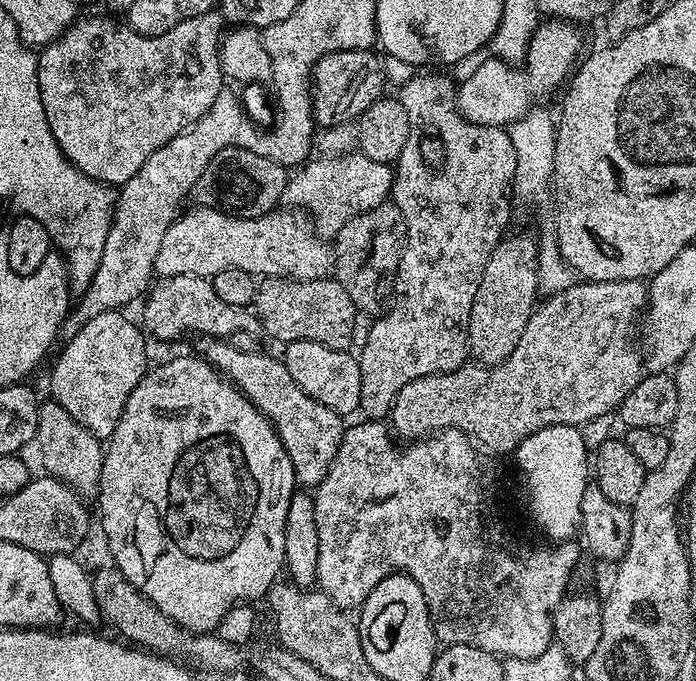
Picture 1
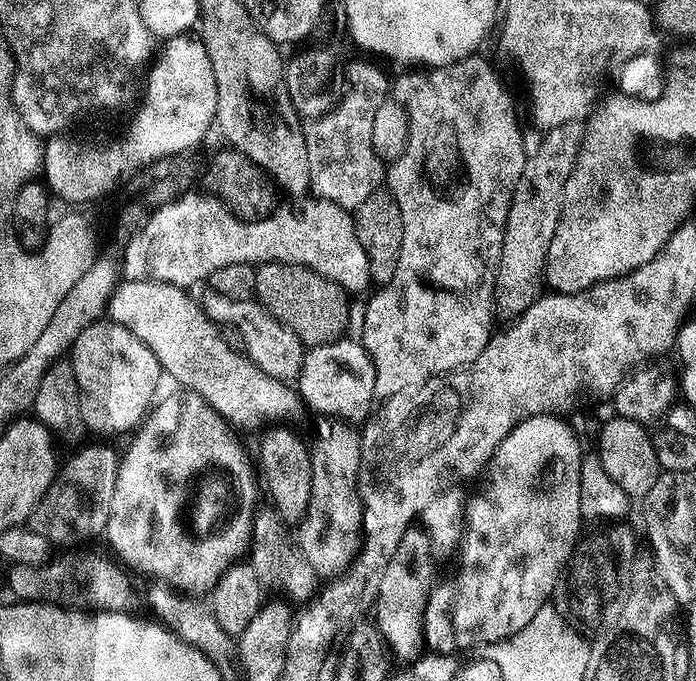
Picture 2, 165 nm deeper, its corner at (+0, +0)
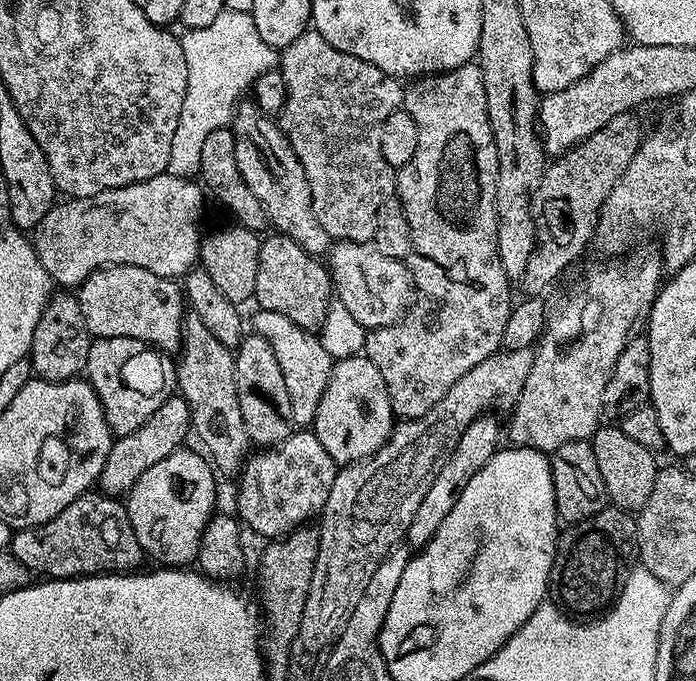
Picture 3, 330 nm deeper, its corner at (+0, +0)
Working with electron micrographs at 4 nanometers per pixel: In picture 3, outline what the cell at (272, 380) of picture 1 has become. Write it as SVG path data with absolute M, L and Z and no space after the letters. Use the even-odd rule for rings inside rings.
M111 264L108 268L99 268L90 273L78 285L78 299L86 330L94 338L134 338L164 354L176 354L180 351L180 330L186 315L186 299L181 285L175 279L150 274L142 266Z

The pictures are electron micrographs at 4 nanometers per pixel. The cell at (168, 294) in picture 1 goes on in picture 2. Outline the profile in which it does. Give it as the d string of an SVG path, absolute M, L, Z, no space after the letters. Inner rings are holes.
M205 287L203 291L204 293L198 296L200 309L202 309L202 311L216 324L230 328L238 328L242 331L244 335L243 351L246 353L248 359L253 360L263 372L270 374L272 378L278 378L285 382L292 382L299 377L300 367L304 361L306 348L305 345L301 344L300 339L298 339L285 324L274 319L255 299L235 300L234 298L226 298L223 294L218 294L209 287Z

